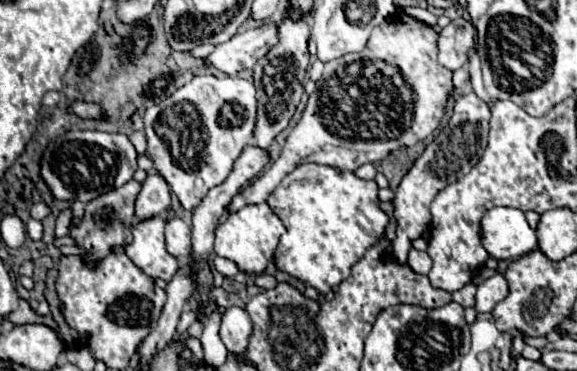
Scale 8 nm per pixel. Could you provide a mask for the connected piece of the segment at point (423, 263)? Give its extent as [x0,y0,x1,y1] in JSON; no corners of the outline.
[409,248,431,274]

